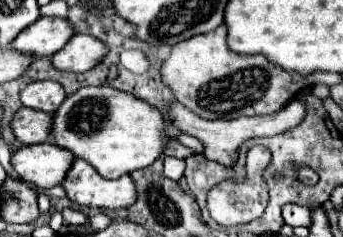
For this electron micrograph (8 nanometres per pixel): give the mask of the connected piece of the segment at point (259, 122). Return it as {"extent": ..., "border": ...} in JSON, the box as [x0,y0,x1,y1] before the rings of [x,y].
{"extent":[171,91,309,167],"border":[[[303,91],[299,97],[291,99],[291,103],[287,103],[287,107],[281,107],[279,111],[275,111],[271,115],[255,115],[255,117],[239,117],[239,119],[215,119],[215,121],[201,119],[193,111],[189,111],[187,107],[173,103],[171,105],[171,119],[173,119],[177,129],[181,129],[183,133],[189,133],[189,135],[197,137],[199,141],[203,141],[207,159],[211,159],[223,167],[233,167],[237,163],[237,151],[239,151],[243,141],[247,141],[251,137],[271,137],[271,135],[283,133],[291,127],[297,127],[301,123],[303,115],[307,115],[307,101],[305,101],[307,93],[309,91]]]}

